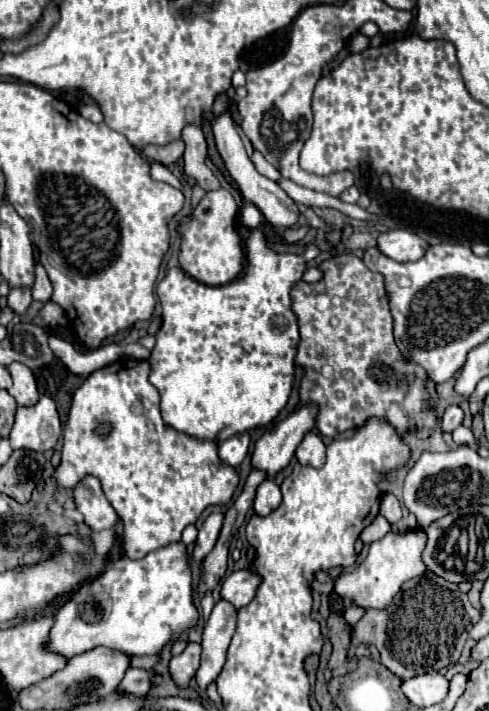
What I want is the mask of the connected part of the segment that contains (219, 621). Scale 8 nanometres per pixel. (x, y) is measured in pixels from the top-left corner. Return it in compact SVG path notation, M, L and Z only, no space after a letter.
M218 599L202 633L202 661L196 671L200 689L206 689L220 675L226 651L236 631L236 609L226 599Z

